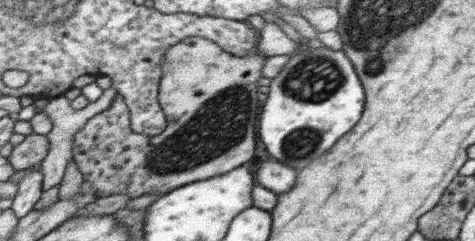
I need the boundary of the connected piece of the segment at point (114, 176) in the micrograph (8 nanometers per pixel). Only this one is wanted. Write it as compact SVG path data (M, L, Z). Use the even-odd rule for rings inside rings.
M198 36L186 37L180 44L175 44L167 52L165 63L163 64L163 77L161 78L161 85L159 88L159 101L163 106L163 111L167 114L167 127L163 130L162 134L151 136L150 134L140 134L131 126L131 111L127 105L125 98L118 94L113 98L113 103L110 108L103 110L100 114L94 116L85 125L84 128L79 130L75 136L73 159L77 162L78 168L84 173L84 179L92 182L93 192L96 193L96 198L104 198L114 194L128 194L130 200L144 196L144 194L159 194L164 196L177 190L192 182L205 180L212 177L219 177L219 174L227 173L229 170L237 166L243 165L246 160L252 158L254 154L254 122L258 116L258 102L256 100L256 80L260 78L260 68L263 68L264 61L267 56L256 53L255 49L248 52L246 57L237 57L236 55L228 54L227 51L221 50L221 47L212 42L211 39L200 38Z

